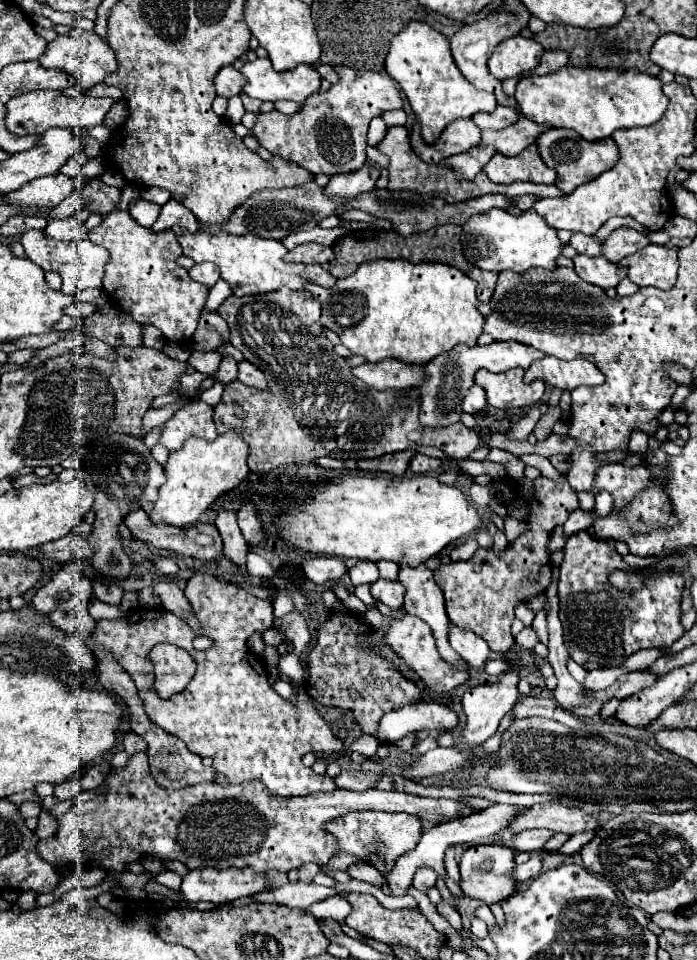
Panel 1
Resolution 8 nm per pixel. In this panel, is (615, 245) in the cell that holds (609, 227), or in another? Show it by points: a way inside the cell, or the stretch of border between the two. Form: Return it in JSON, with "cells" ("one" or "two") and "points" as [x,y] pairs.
{"cells":"two","points":[[603,241],[606,241],[606,238],[614,230],[621,227],[633,228],[647,236]]}

